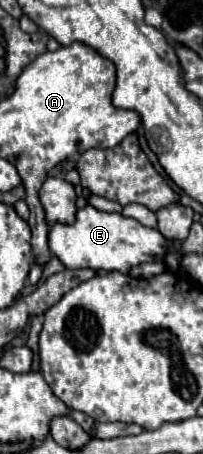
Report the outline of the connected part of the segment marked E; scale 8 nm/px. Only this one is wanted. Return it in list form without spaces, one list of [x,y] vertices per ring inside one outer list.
[[[91,204],[77,210],[73,224],[55,222],[49,228],[49,248],[65,268],[91,268],[107,272],[117,270],[127,274],[133,266],[161,260],[165,256],[167,244],[171,242],[165,240],[159,230],[151,230],[119,212],[97,210]]]

